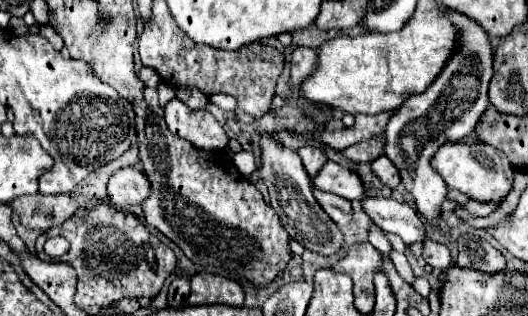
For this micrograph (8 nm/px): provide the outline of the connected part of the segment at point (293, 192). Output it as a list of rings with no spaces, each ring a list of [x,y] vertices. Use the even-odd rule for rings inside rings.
[[[268,133],[262,135],[260,147],[262,147],[262,167],[252,173],[250,181],[258,181],[258,179],[266,181],[266,187],[272,197],[270,205],[280,217],[280,223],[284,225],[290,239],[298,241],[308,251],[322,253],[322,255],[336,255],[344,245],[344,235],[340,227],[320,209],[318,201],[314,199],[312,181],[306,175],[306,169],[302,167],[298,153],[288,147],[276,145]]]

